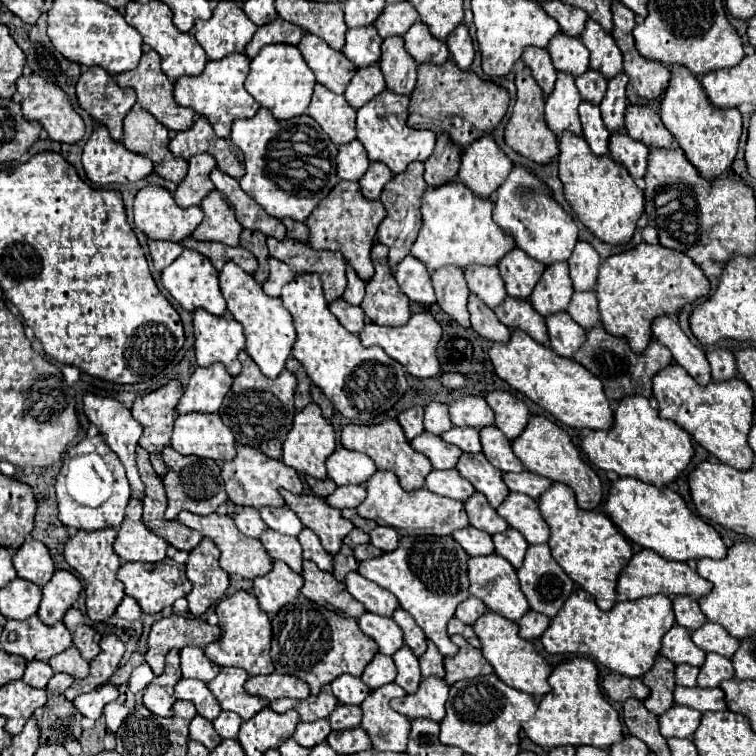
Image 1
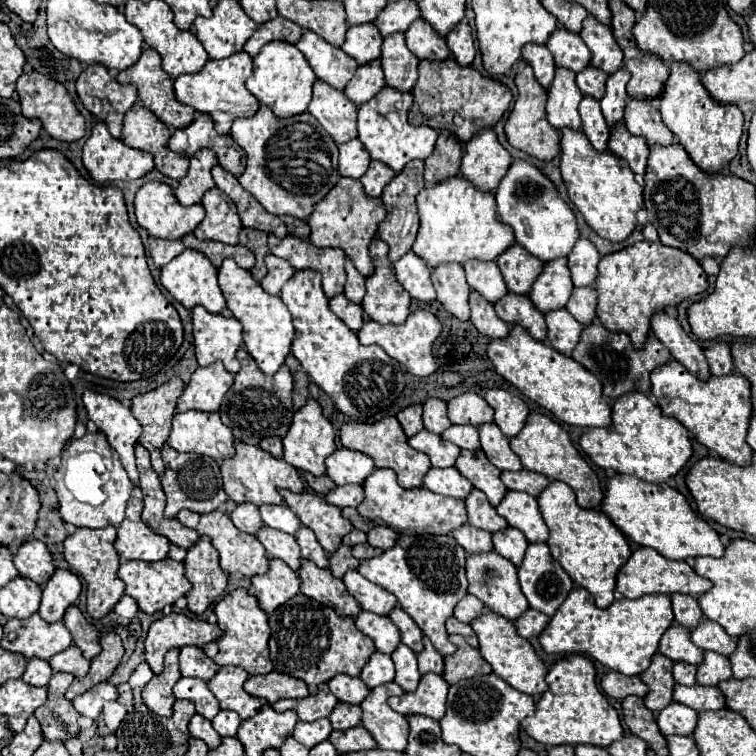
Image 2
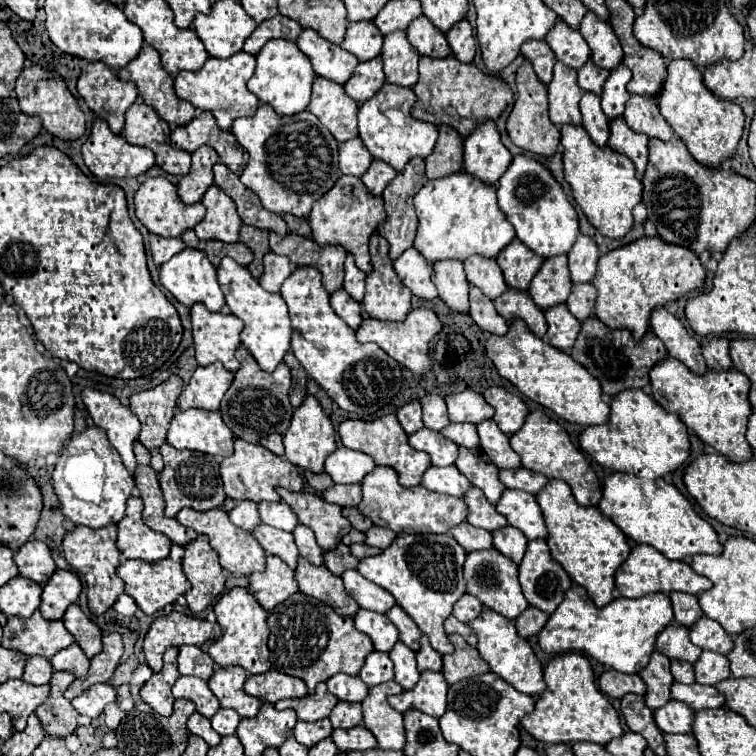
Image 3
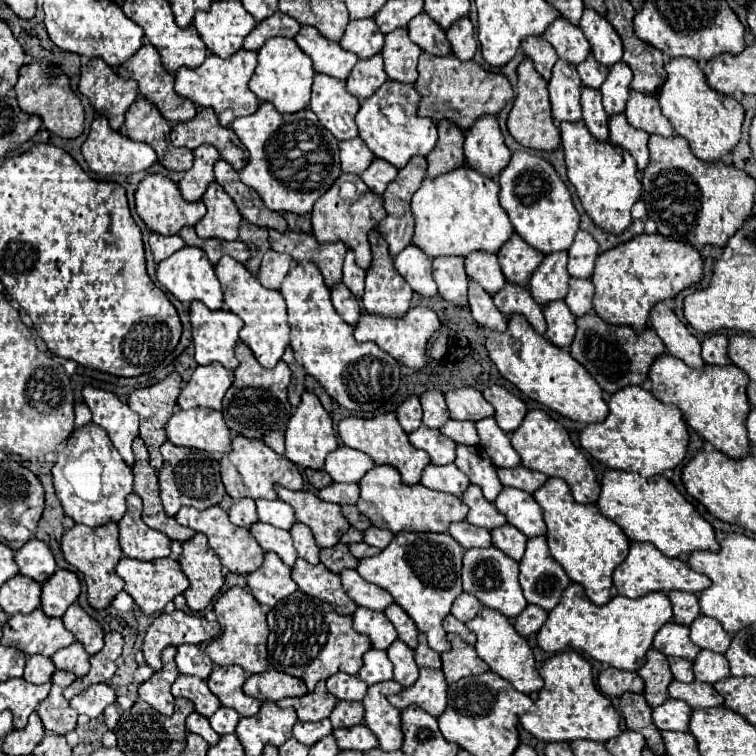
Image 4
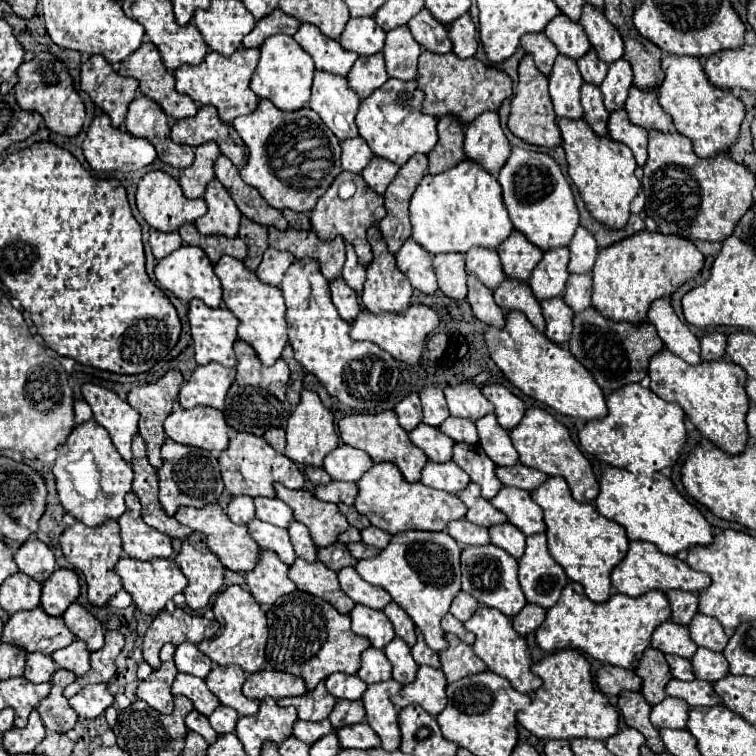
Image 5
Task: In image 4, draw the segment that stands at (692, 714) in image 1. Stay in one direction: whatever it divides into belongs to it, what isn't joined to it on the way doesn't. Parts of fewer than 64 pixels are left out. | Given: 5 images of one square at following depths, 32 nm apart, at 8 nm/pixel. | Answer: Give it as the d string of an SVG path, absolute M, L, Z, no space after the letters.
M668 698L664 704L652 710L652 720L660 730L688 730L690 720L690 706L682 700Z

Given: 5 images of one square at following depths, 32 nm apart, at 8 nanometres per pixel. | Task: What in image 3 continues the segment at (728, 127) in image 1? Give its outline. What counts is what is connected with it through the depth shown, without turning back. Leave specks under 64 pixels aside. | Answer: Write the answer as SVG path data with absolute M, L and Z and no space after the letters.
M670 60L666 68L668 78L658 94L660 112L700 164L720 166L724 158L734 156L742 136L744 112L740 104L734 100L716 100L716 96L704 88L702 72L692 64L692 60Z

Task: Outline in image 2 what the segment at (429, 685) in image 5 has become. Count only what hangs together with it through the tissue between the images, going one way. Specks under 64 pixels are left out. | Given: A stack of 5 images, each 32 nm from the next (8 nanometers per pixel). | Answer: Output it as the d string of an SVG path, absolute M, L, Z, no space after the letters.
M428 672L422 676L416 692L406 692L404 696L390 698L388 704L404 716L424 714L434 720L440 720L446 712L446 694L448 694L446 680L442 676Z

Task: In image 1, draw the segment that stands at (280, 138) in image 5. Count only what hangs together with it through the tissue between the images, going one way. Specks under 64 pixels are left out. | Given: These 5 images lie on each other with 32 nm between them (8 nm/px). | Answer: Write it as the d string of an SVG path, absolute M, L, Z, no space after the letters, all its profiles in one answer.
M260 108L254 118L234 120L230 140L244 152L246 174L238 180L242 190L274 218L290 216L304 222L340 180L336 174L338 146L328 140L312 116L276 120L266 108Z

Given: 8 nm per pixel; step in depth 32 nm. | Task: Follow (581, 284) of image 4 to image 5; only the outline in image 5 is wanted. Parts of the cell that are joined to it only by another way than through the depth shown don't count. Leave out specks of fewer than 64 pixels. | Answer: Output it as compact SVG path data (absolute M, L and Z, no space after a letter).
M570 274L566 290L564 290L564 302L574 310L582 312L590 306L592 296L592 276L590 274Z

